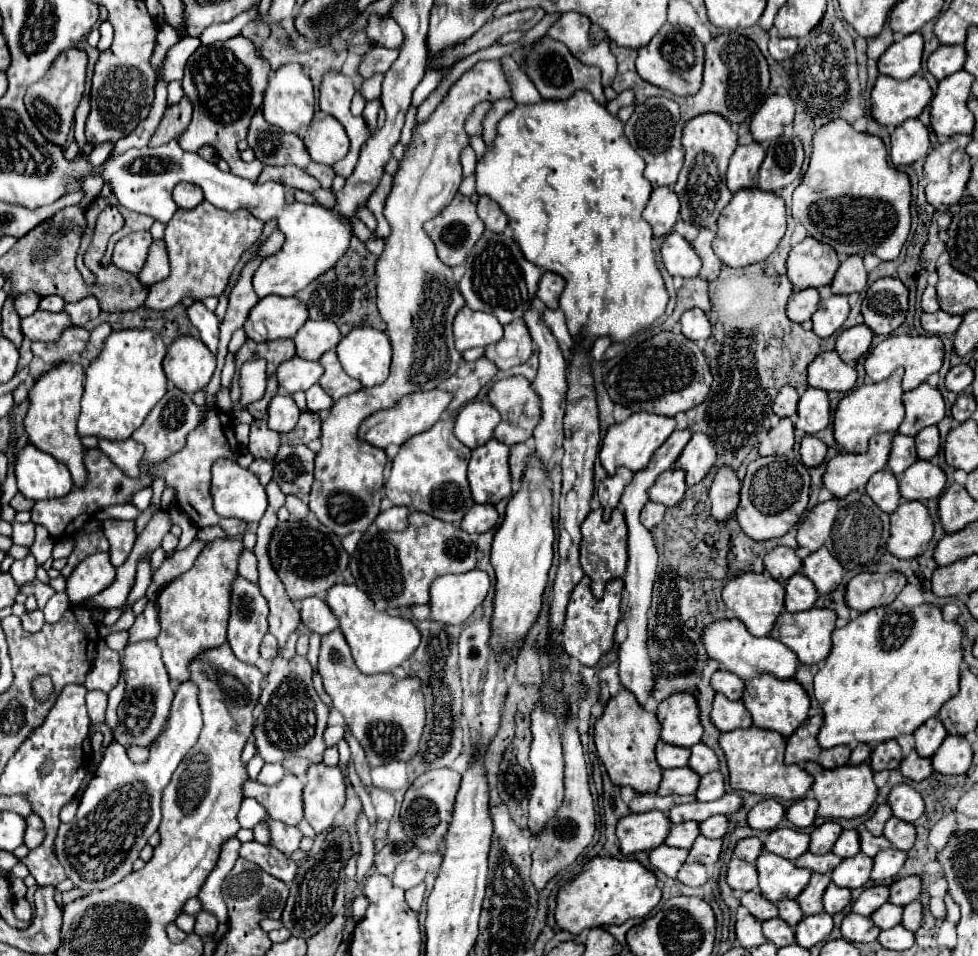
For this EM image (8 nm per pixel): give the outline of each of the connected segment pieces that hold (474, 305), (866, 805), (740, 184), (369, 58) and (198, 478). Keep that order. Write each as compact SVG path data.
M484 231L470 251L464 267L466 273L460 279L460 293L466 305L474 311L486 311L496 315L502 325L520 319L538 289L540 269L524 259L520 247L510 233Z
M806 763L806 771L814 777L814 797L818 799L820 807L818 807L818 815L826 817L826 819L854 819L860 817L864 813L868 813L868 809L872 807L872 803L876 801L878 795L878 787L872 781L872 767L868 763L860 763L860 765L844 765L838 769L824 769L816 763Z
M756 141L750 145L738 145L730 159L730 167L726 173L728 189L736 193L738 189L754 187L754 177L758 175L758 169L764 157L766 157L766 151Z
M372 47L372 49L366 53L364 61L360 63L358 73L360 73L364 79L372 77L374 73L386 73L386 71L390 69L390 65L396 61L396 57L398 57L398 53L392 51L392 49Z
M210 409L206 419L202 421L200 427L196 427L186 441L186 447L178 451L176 455L148 465L148 475L152 479L164 479L166 487L176 493L176 503L178 507L192 519L196 527L208 527L208 525L218 525L224 529L228 537L238 537L246 531L246 523L240 519L224 519L214 513L212 509L212 497L210 497L210 467L216 459L228 457L236 459L238 457L238 441L234 437L234 421L228 413L220 409Z

